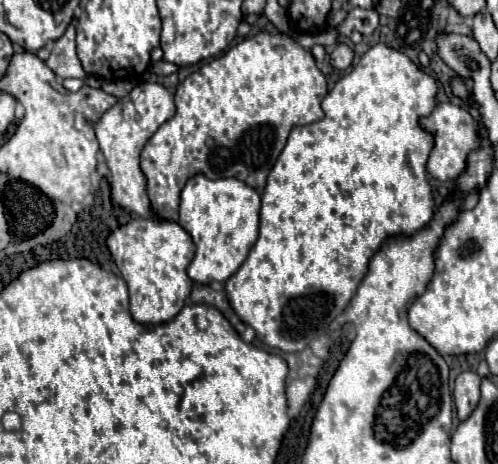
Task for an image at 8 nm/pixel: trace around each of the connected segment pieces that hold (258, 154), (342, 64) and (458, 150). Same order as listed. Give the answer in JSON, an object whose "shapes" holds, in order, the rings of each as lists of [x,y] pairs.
{"shapes":[[[[258,32],[256,36],[248,36],[220,58],[200,66],[176,88],[176,114],[156,130],[142,150],[140,168],[148,180],[148,198],[154,216],[178,220],[180,190],[192,174],[204,174],[212,180],[238,178],[256,192],[262,192],[268,172],[280,156],[292,126],[312,124],[324,118],[320,102],[326,92],[326,76],[318,70],[312,52],[282,32]]],[[[338,42],[338,44],[334,46],[332,54],[330,54],[330,62],[332,62],[332,66],[338,68],[338,70],[348,68],[348,66],[352,64],[352,58],[354,58],[354,52],[352,52],[352,48],[346,46],[344,42]]],[[[446,102],[446,104],[436,104],[428,116],[420,118],[420,126],[434,136],[434,148],[428,156],[426,172],[440,182],[452,182],[458,174],[464,172],[470,150],[480,146],[476,118],[466,108]]]]}

